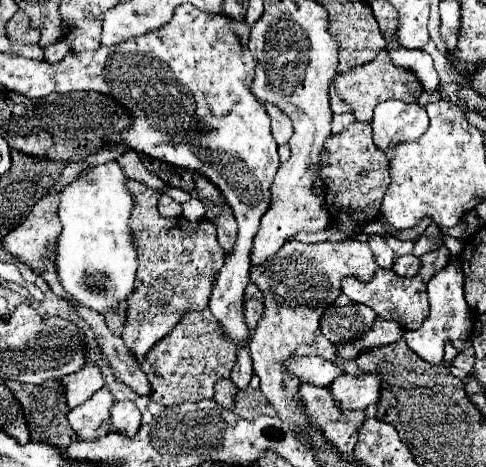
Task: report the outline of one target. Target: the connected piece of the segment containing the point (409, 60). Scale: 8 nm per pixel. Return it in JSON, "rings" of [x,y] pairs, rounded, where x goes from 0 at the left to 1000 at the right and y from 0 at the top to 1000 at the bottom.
{"rings":[[[819,90],[798,94],[798,103],[802,103],[807,133],[815,141],[848,150],[860,163],[860,171],[868,176],[872,193],[901,193],[905,171],[897,150],[893,150],[893,141],[889,141],[889,124],[877,111],[868,111],[868,107],[840,107],[840,103],[831,103]]]}

